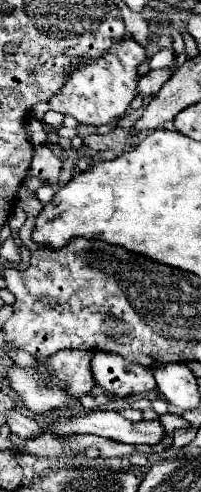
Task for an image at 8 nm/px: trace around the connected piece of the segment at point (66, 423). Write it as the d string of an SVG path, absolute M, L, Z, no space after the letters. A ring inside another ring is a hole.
M93 411L83 417L61 417L51 423L51 429L57 435L69 433L93 433L107 439L117 439L119 443L131 445L157 445L165 437L165 429L159 419L155 421L127 421L115 411Z

